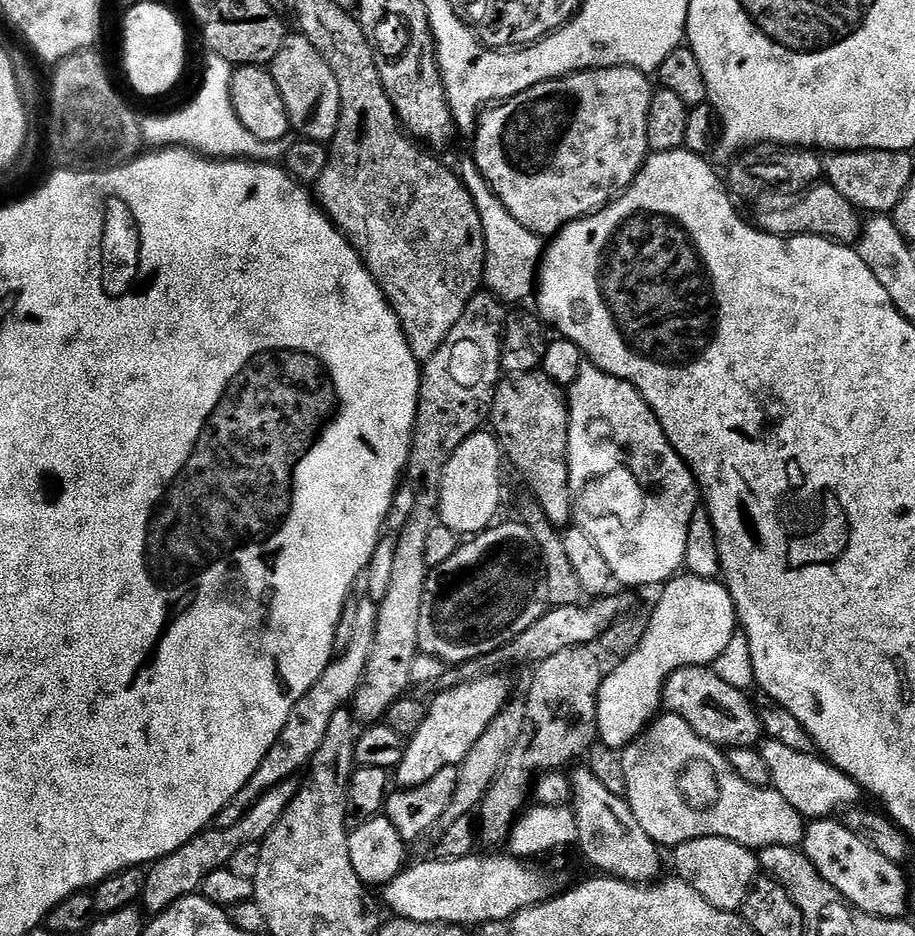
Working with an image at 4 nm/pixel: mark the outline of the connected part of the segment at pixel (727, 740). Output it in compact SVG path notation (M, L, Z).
M708 666L680 668L674 674L670 674L670 678L664 682L662 704L667 711L685 720L690 726L690 730L694 730L694 734L706 738L706 742L723 746L725 749L754 748L761 743L764 736L764 727L758 718L756 705L750 699L749 693L740 692L734 686L722 682L722 678L718 678L718 674L714 674L711 667Z

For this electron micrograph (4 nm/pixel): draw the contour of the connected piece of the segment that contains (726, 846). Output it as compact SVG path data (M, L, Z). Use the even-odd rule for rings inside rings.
M694 838L682 842L674 849L676 856L675 875L685 880L710 906L718 906L718 910L739 913L743 909L748 891L758 875L758 856L751 848L744 848L738 842L726 838Z

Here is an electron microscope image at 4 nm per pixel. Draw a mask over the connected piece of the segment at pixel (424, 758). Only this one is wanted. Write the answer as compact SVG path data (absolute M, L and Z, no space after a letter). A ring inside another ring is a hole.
M485 674L475 680L465 680L452 688L440 690L428 704L426 722L407 741L402 762L394 770L394 780L400 788L422 786L422 782L430 782L438 770L446 770L460 765L470 754L470 746L482 738L486 726L498 718L498 714L510 699L508 680L504 674Z

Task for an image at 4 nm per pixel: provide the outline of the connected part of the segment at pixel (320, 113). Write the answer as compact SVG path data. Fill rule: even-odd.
M288 34L284 37L284 45L272 59L270 71L274 82L278 82L282 102L286 102L289 125L295 131L297 128L305 140L332 141L340 121L340 91L338 78L334 78L334 70L326 66L326 58L310 46L305 36Z

